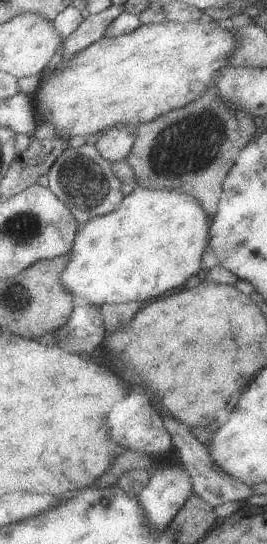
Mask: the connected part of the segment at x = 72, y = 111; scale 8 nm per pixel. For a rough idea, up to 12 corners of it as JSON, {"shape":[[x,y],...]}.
{"shape":[[232,21],[103,37],[34,93],[60,137],[139,126],[214,87]]}

